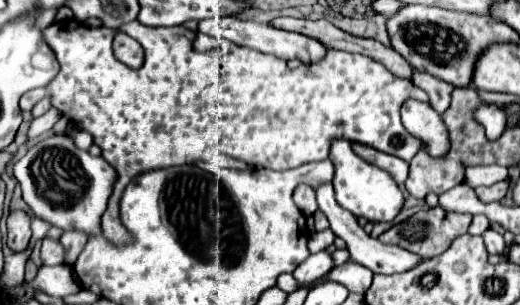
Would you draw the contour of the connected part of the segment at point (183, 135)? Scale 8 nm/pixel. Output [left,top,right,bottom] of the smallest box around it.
[20,20,429,246]

